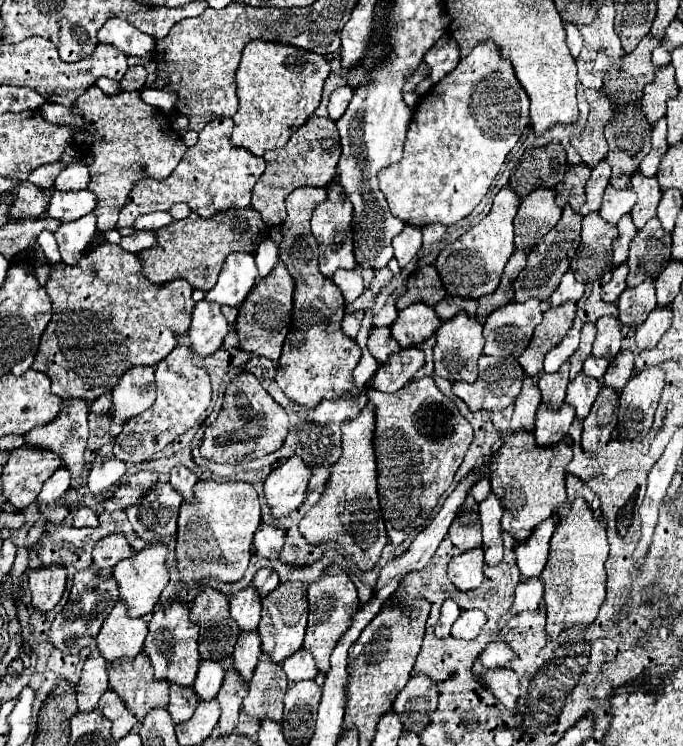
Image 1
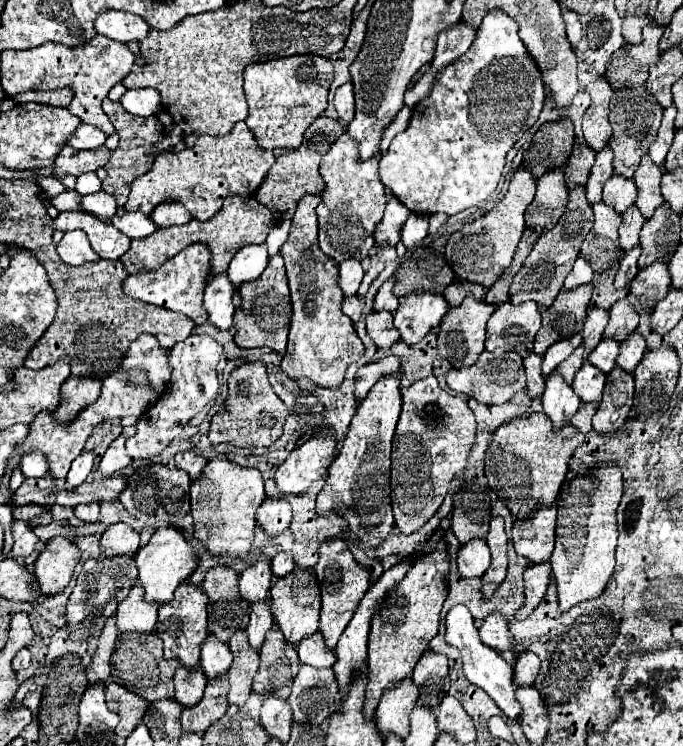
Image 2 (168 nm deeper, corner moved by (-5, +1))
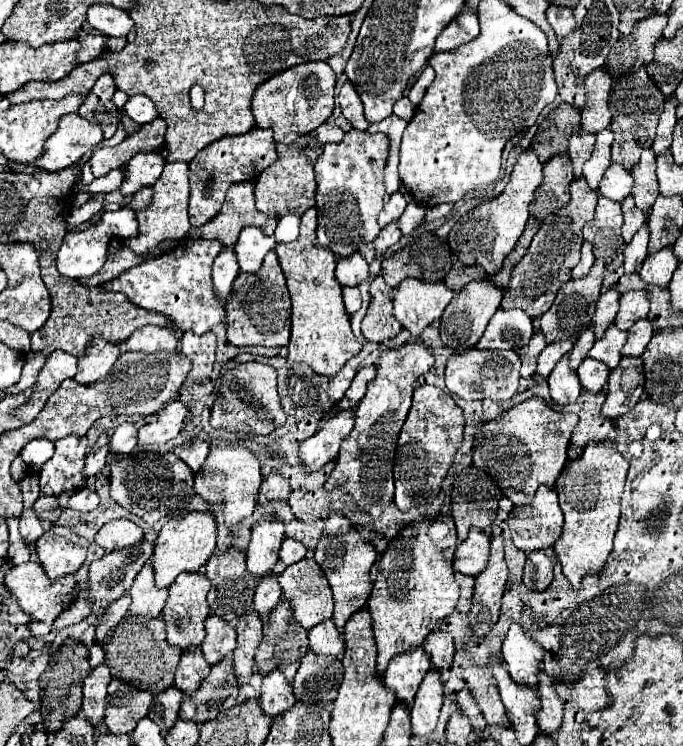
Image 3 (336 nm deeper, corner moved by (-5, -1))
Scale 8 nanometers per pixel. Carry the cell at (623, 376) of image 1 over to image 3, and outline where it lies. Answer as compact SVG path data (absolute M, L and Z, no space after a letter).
M648 318L638 320L630 330L628 330L628 340L622 348L622 356L642 356L646 344L650 342L654 330L652 330L652 322Z

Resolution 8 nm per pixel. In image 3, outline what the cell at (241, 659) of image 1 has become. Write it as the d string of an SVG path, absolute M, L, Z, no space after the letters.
M270 572L266 578L262 578L256 586L256 594L254 594L254 610L266 618L270 614L270 610L278 604L282 592L282 588L278 586L278 576L274 572Z

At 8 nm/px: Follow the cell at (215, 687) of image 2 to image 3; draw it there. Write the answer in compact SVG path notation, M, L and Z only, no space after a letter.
M224 658L214 664L210 674L202 680L194 696L184 696L178 716L182 720L192 720L202 724L210 718L216 718L222 710L236 704L238 698L238 680L234 678L232 658Z

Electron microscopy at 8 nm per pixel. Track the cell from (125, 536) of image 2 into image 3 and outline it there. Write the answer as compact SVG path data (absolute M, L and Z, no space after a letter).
M120 518L114 522L108 522L106 526L102 526L96 534L96 544L100 544L106 552L118 550L118 548L126 548L132 546L136 542L140 542L144 538L142 528L136 526L132 520Z

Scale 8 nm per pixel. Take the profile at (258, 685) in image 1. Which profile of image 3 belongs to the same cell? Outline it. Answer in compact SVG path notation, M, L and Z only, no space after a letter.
M284 598L274 606L274 610L264 620L264 638L256 650L256 666L262 674L270 674L272 670L280 670L288 680L294 678L302 656L308 652L308 632L294 622L294 612Z

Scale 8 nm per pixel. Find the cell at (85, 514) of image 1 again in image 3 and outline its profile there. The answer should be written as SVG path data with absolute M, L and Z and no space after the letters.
M90 488L76 490L76 492L70 496L70 500L68 500L68 508L80 510L80 512L90 512L90 510L94 510L98 504L100 504L98 494L96 494L96 490L90 490Z

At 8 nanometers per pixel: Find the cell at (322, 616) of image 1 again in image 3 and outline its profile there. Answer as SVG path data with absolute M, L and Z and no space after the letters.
M330 512L330 516L326 518L322 536L318 540L318 546L314 550L314 558L320 564L320 568L324 570L326 578L332 586L334 602L336 602L332 620L340 632L344 630L346 620L368 602L368 596L372 590L370 568L372 568L376 556L378 556L378 552L374 550L374 546L358 534L358 530L352 526L352 522L348 518L344 518L342 512Z

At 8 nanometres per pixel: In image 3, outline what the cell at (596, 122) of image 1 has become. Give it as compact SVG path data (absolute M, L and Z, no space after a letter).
M604 68L592 70L586 76L586 104L582 108L582 128L596 134L610 126L608 92L612 78Z

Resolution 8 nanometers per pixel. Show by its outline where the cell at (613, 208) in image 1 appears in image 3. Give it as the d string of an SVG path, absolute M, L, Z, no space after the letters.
M612 162L608 168L606 168L606 174L600 182L600 188L598 188L598 194L600 196L606 196L610 200L616 200L616 202L622 202L630 190L632 190L632 176L630 172L620 164L620 162Z

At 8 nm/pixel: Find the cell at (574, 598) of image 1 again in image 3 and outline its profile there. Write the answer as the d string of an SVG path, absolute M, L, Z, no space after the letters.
M590 442L576 460L566 462L554 484L564 512L564 528L554 550L564 576L570 580L574 590L580 590L584 576L598 576L612 552L612 540L620 520L620 494L624 490L624 474L628 468L630 460L614 450L612 442Z

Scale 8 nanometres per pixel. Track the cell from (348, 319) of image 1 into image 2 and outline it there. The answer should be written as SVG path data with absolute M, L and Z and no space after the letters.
M350 296L350 298L344 300L342 312L344 312L352 322L358 322L358 320L360 320L362 310L364 310L364 300L362 300L362 298L358 298L358 296Z

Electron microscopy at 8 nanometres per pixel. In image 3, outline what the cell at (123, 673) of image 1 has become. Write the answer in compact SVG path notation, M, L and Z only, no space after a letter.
M124 616L122 622L106 636L104 652L104 664L112 670L114 678L126 680L142 690L152 692L154 696L174 684L174 672L182 654L178 646L170 646L166 642L166 626L162 616Z

